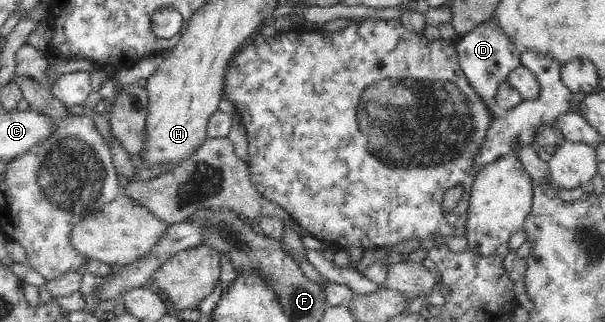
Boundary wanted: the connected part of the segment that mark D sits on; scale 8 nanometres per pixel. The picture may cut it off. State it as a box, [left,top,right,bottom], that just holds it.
[456,20,522,108]

